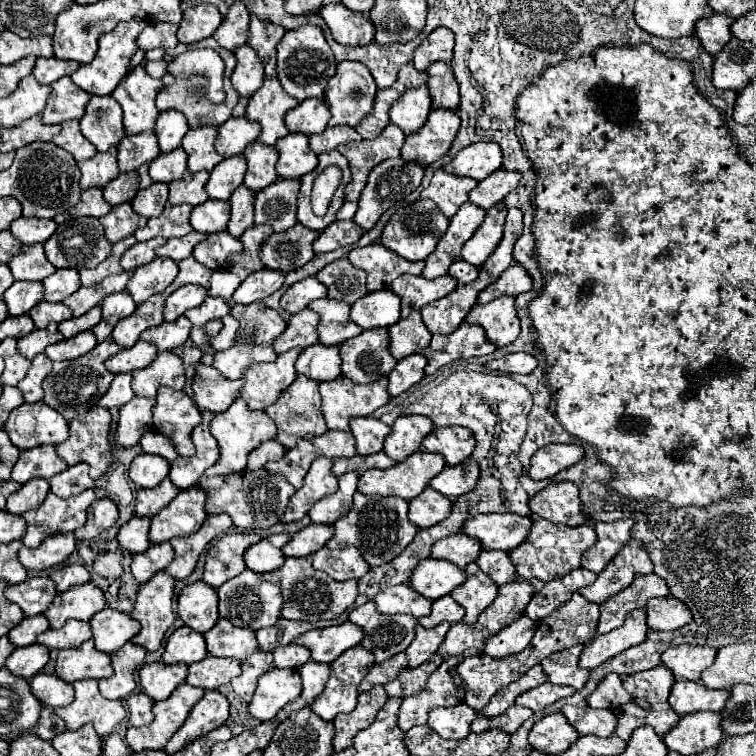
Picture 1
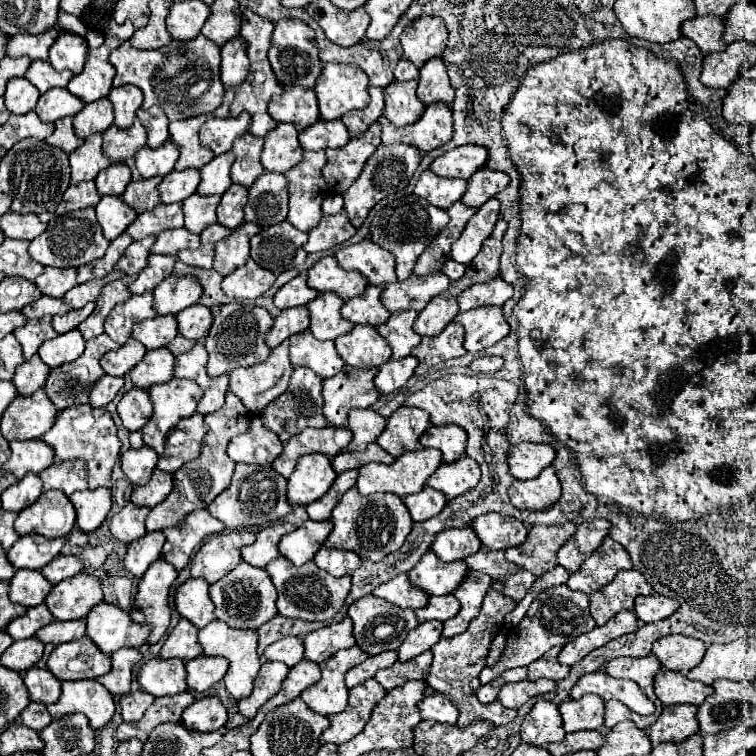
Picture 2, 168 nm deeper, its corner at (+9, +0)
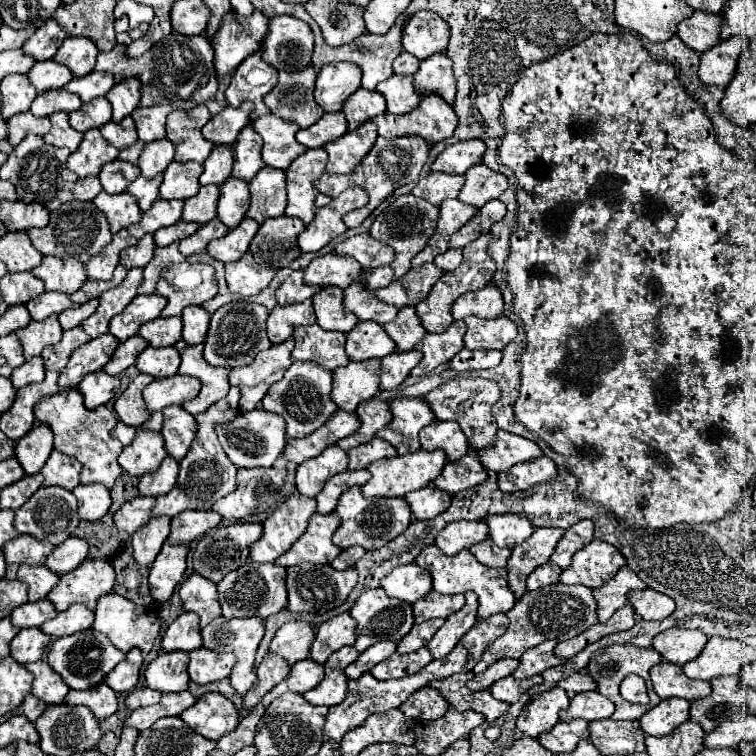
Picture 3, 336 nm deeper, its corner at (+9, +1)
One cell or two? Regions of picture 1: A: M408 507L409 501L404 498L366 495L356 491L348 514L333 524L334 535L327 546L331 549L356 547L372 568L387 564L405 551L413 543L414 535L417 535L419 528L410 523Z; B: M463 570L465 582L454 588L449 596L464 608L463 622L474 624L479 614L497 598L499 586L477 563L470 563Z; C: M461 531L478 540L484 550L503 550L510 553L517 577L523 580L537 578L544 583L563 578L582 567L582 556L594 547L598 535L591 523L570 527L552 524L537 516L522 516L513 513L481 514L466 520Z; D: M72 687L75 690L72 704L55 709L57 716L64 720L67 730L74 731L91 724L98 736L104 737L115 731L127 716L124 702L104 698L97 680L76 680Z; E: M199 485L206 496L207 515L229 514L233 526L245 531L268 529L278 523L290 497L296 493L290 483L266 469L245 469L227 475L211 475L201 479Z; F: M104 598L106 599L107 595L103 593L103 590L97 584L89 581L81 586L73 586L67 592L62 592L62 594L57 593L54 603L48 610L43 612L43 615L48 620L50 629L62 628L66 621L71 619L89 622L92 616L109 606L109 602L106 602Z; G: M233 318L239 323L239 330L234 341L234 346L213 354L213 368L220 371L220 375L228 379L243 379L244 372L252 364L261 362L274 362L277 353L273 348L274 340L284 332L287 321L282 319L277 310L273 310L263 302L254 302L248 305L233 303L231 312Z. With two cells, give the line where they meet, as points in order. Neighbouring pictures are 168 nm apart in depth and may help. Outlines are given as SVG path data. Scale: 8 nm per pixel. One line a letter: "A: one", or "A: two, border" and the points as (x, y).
A: one
B: one
C: two, border (532, 517), (526, 537), (510, 553)
D: one
E: one
F: one
G: one

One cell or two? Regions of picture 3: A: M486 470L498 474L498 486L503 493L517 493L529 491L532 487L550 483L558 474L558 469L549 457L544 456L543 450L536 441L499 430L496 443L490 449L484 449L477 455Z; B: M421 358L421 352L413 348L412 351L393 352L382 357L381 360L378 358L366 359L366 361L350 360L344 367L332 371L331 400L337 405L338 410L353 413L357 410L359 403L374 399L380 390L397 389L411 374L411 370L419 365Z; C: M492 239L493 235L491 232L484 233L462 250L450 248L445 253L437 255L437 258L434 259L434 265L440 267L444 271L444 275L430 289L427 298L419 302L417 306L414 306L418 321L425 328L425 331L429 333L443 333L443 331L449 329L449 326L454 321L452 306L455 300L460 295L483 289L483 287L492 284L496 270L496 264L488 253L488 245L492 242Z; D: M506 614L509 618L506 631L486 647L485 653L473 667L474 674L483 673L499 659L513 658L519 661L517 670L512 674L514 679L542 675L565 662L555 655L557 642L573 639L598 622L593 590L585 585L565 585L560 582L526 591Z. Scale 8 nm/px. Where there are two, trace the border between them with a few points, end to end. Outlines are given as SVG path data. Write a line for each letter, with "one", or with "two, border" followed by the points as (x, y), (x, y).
A: two, border (543, 456), (518, 462), (498, 474)
B: two, border (380, 360), (379, 375), (380, 389)
C: two, border (462, 250), (460, 265), (444, 273)
D: two, border (556, 642), (551, 639), (544, 640), (529, 648), (518, 660)

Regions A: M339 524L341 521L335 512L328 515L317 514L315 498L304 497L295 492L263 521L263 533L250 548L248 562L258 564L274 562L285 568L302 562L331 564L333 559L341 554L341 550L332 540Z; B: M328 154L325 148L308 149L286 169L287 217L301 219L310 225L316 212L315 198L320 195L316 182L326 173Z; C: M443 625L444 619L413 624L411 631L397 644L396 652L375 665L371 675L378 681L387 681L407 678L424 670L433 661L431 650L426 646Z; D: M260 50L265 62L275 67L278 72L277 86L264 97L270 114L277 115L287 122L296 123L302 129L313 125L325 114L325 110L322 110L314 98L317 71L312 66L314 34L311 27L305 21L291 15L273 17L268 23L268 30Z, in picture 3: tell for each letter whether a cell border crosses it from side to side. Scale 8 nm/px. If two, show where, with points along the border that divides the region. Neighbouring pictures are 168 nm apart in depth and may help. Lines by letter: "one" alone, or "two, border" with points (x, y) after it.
A: two, border (315, 511), (308, 518), (306, 529), (274, 562)
B: one
C: two, border (425, 647), (421, 646), (417, 650), (406, 654), (395, 652)
D: two, border (311, 66), (306, 66), (296, 72), (284, 70), (278, 72)

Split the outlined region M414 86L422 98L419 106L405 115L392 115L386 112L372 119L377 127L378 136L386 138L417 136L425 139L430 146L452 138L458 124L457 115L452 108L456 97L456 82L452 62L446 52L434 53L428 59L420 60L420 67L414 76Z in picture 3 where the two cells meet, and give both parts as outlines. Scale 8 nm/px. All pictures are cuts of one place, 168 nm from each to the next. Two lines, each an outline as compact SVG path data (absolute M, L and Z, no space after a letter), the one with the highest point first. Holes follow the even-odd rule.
M446 52L434 53L428 59L420 60L420 67L414 76L414 86L421 98L437 93L446 103L453 106L456 82L452 62Z
M437 93L422 97L419 106L405 115L392 115L386 112L372 121L377 127L378 136L417 136L425 139L430 146L452 138L458 124L452 105L446 103Z

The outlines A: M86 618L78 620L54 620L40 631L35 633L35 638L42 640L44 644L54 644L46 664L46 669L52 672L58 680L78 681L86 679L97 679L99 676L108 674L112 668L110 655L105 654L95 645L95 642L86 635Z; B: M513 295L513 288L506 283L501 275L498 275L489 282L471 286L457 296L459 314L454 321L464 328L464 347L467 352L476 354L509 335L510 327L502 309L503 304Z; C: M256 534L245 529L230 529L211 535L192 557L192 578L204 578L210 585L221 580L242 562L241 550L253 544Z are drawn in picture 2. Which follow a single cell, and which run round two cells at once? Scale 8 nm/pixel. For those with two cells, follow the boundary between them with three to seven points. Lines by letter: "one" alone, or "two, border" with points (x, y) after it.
A: two, border (85, 635), (78, 639), (64, 641), (55, 645)
B: two, border (501, 307), (499, 305), (482, 306), (459, 311)
C: one

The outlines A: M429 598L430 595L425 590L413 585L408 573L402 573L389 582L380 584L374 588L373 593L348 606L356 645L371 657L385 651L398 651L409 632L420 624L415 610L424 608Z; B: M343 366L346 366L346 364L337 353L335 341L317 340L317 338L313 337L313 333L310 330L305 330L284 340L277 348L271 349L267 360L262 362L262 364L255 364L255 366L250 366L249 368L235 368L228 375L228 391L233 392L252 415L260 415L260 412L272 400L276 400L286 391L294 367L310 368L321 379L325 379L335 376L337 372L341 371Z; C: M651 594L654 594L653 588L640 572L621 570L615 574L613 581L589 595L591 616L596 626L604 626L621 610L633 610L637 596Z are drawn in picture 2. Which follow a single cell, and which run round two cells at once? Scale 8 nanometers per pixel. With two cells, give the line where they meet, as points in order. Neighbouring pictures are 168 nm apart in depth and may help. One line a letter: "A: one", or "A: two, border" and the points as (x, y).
A: two, border (371, 593), (400, 607), (409, 607), (414, 611)
B: two, border (289, 339), (289, 360), (293, 367)
C: one

